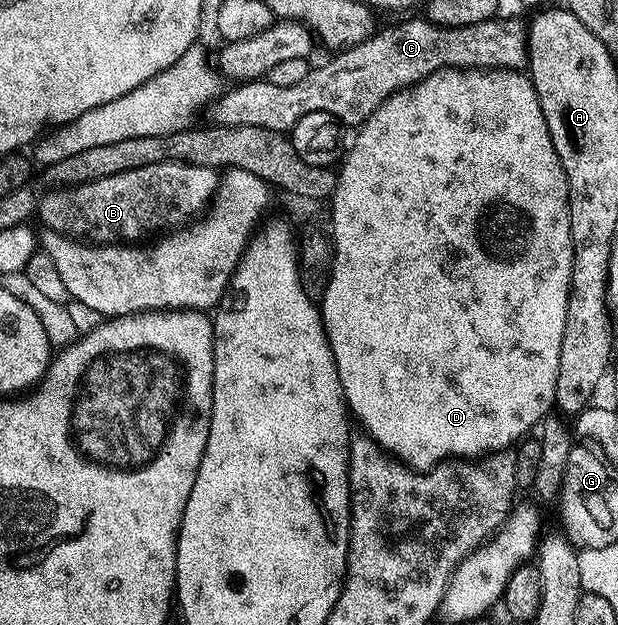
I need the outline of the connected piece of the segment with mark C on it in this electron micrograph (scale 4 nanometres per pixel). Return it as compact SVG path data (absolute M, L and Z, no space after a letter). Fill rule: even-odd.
M424 17L411 18L408 22L399 22L395 27L387 26L377 34L372 33L362 42L348 46L331 56L327 66L308 69L301 84L289 88L275 86L266 80L247 80L236 90L231 90L219 102L215 110L214 121L219 126L256 126L276 132L289 132L301 120L301 116L310 114L328 114L333 116L344 127L358 127L372 112L391 94L403 90L414 82L420 82L436 70L448 68L487 68L495 63L498 67L522 71L528 65L527 40L528 27L519 18L507 18L504 22L492 20L479 22L475 26L434 26Z

